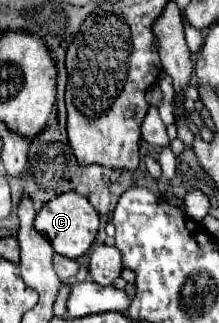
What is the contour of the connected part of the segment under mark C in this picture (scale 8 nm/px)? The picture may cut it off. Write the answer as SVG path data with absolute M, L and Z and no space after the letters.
M67 192L67 194L59 194L57 198L49 200L41 208L41 212L35 218L35 228L39 234L43 234L49 240L49 244L53 246L53 252L67 256L67 258L79 258L89 250L89 246L93 244L97 236L99 214L89 204L87 198L79 196L77 192Z

